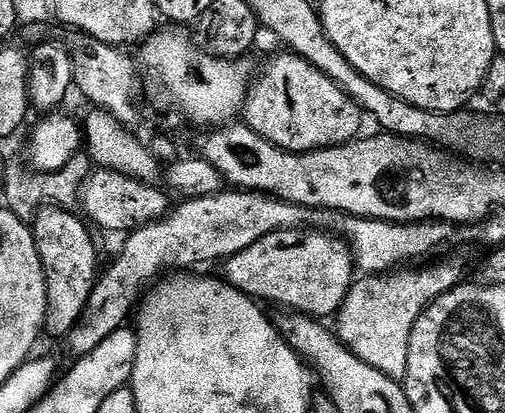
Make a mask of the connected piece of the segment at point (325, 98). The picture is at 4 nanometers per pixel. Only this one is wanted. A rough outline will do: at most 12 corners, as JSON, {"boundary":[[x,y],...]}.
{"boundary":[[281,53],[249,84],[244,122],[283,151],[359,138],[362,110]]}

